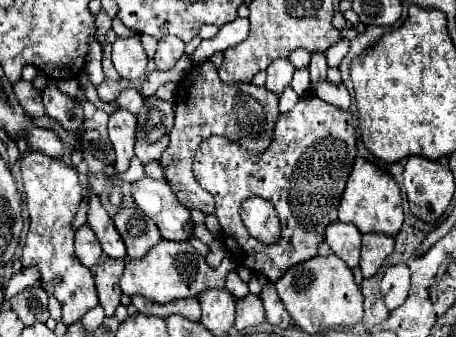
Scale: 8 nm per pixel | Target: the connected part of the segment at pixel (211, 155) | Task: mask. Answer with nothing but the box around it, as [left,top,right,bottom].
[194,92,356,282]

